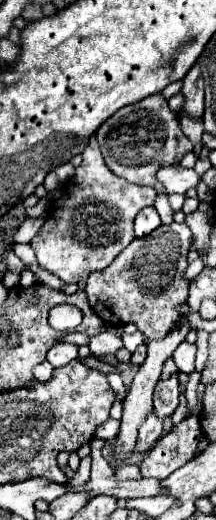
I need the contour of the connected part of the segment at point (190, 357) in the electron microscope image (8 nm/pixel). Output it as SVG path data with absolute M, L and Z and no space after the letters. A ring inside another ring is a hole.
M180 343L180 347L174 351L172 359L176 361L176 367L184 373L192 373L194 371L194 355L196 355L196 345L190 345L190 343Z

